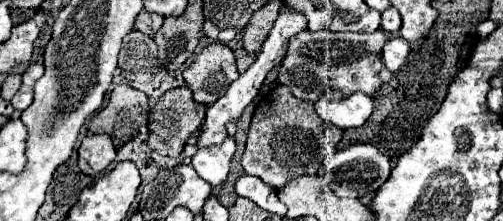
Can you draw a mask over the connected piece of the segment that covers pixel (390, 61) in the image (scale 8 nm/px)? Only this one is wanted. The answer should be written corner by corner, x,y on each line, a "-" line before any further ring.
392,37
384,49
382,49
382,63
390,69
390,71
398,71
404,63
406,57
410,53
410,45
408,41
404,41
402,37

